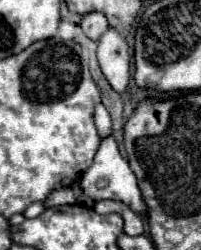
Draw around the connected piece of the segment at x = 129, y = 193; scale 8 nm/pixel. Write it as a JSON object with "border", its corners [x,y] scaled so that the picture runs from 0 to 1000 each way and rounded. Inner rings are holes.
{"border":[[[557,540],[537,548],[507,548],[498,564],[498,588],[488,588],[488,612],[468,628],[468,652],[448,660],[448,676],[428,676],[428,692],[408,700],[398,716],[398,756],[428,788],[468,796],[468,804],[498,804],[498,796],[577,796],[577,804],[607,804],[617,820],[637,820],[677,860],[736,860],[736,820],[706,788],[706,764],[687,748],[687,716],[667,700],[667,684],[647,676],[637,644],[597,620],[587,604],[587,572]],[[498,716],[527,716],[537,732],[527,740],[488,740]]]}

